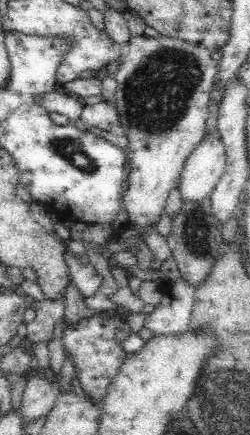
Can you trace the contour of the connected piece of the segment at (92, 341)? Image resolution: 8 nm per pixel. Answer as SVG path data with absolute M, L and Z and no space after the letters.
M94 314L90 318L76 321L62 330L60 344L67 358L73 358L74 376L84 389L85 396L94 406L99 406L105 397L110 382L115 378L119 367L128 353L122 347L122 342L130 336L128 323L120 318L112 318L105 314Z

